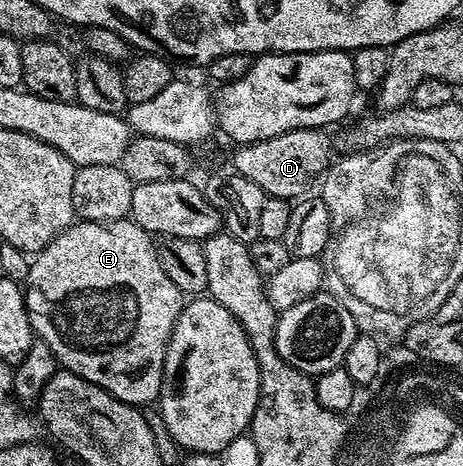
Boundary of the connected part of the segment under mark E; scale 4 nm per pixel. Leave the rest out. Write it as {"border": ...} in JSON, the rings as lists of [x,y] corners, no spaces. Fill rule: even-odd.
{"border":[[[131,219],[123,221],[82,221],[75,223],[63,229],[44,249],[31,258],[29,267],[29,277],[23,286],[24,302],[28,318],[32,324],[32,332],[39,340],[44,341],[54,351],[57,362],[67,372],[78,375],[98,387],[102,387],[110,395],[114,395],[119,401],[125,401],[133,407],[145,407],[157,400],[160,395],[160,388],[164,382],[164,360],[166,359],[166,347],[172,334],[174,323],[178,319],[182,308],[182,294],[174,283],[166,276],[166,271],[162,271],[162,263],[158,263],[156,254],[156,241],[153,234],[147,233],[143,227],[136,224]]]}

